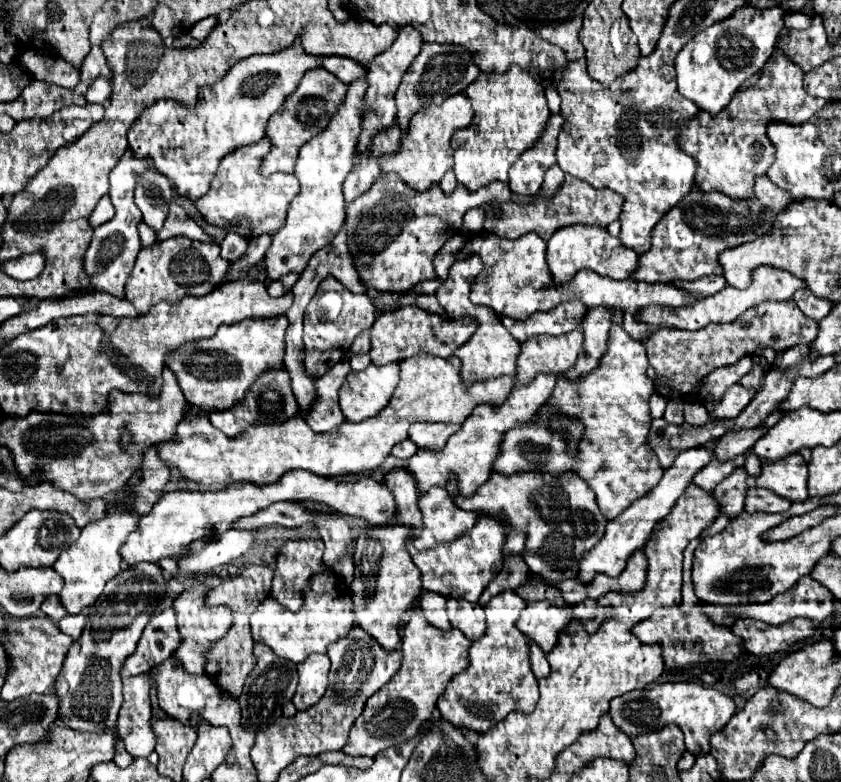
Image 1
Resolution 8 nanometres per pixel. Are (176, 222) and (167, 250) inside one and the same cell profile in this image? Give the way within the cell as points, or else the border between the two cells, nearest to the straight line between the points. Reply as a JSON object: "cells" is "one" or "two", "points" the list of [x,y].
{"cells":"two","points":[[158,241],[168,240],[170,237],[175,236],[186,236],[191,240],[201,241],[204,243],[215,243]]}

